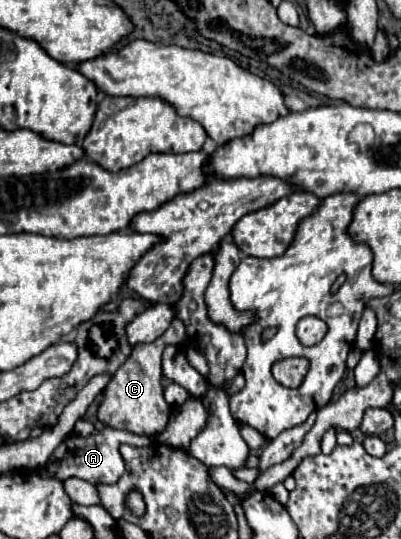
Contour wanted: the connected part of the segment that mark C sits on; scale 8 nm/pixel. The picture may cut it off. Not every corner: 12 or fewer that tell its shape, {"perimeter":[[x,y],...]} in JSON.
{"perimeter":[[173,319],[137,343],[103,391],[99,419],[157,435],[173,409],[163,399],[161,353],[185,341]]}

